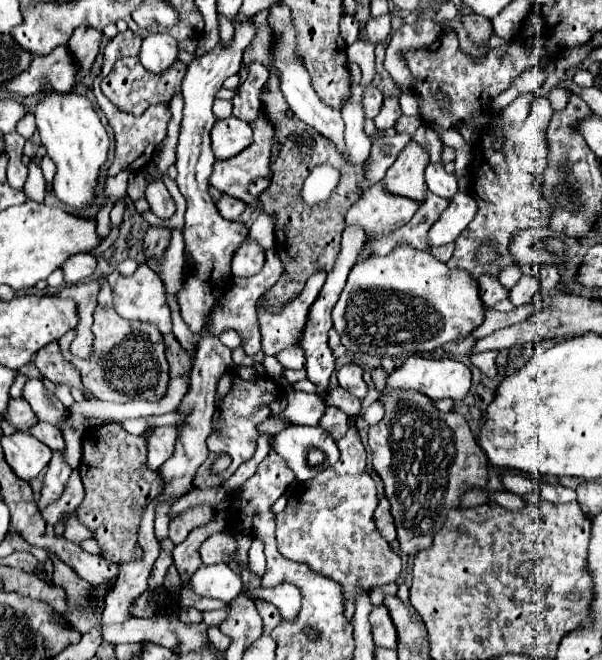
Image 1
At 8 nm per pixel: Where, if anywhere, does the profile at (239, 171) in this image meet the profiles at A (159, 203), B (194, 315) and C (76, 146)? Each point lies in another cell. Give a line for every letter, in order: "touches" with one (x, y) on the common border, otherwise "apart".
A: apart
B: touches (212, 171)
C: apart

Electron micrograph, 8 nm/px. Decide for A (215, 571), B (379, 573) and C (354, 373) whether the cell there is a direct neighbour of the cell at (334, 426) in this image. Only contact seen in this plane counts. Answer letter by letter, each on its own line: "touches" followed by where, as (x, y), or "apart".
A: apart
B: touches (345, 432)
C: apart

